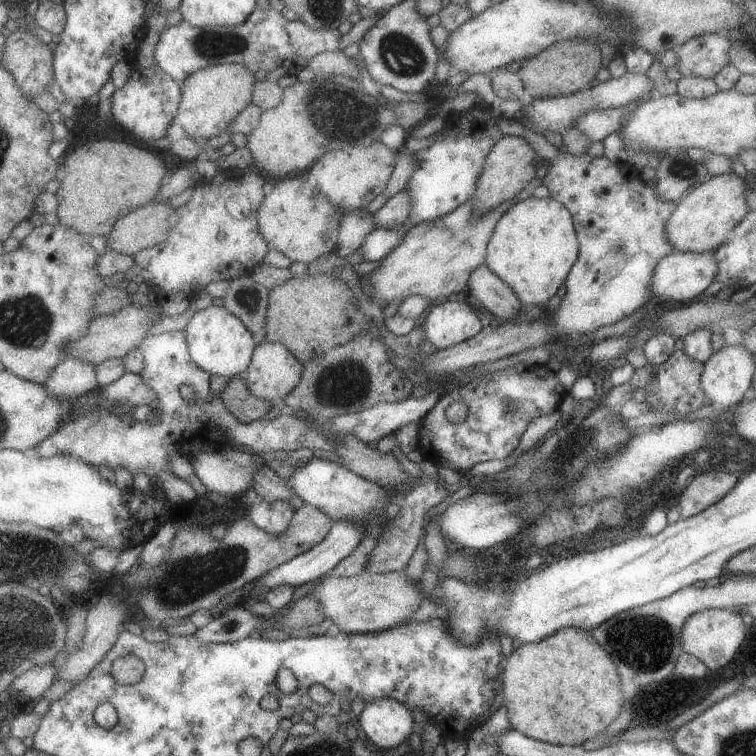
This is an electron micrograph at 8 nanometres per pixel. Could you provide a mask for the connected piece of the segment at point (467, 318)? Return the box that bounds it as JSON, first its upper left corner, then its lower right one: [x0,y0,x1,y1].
[424,300,484,350]

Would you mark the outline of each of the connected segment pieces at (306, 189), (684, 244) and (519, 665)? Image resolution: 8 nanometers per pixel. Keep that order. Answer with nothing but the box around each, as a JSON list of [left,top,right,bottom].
[[258,174,342,264],[664,171,749,253],[501,627,623,746]]

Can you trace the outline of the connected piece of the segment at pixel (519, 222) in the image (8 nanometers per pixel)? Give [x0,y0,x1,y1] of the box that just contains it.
[486,196,576,306]

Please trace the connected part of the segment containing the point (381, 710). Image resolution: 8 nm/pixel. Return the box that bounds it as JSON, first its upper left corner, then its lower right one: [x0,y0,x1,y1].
[357,697,415,750]

